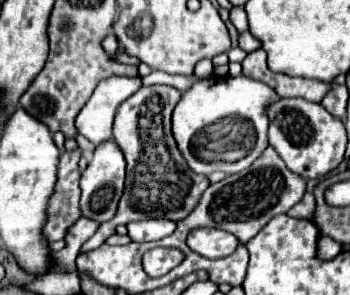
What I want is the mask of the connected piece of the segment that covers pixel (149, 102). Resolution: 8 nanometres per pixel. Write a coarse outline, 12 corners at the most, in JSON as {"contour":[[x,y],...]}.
{"contour":[[141,87],[115,113],[127,161],[117,225],[189,215],[209,187],[175,147],[171,113],[181,91]]}

